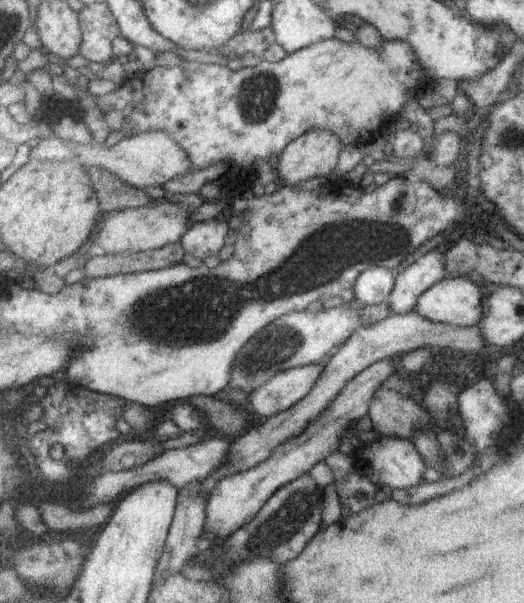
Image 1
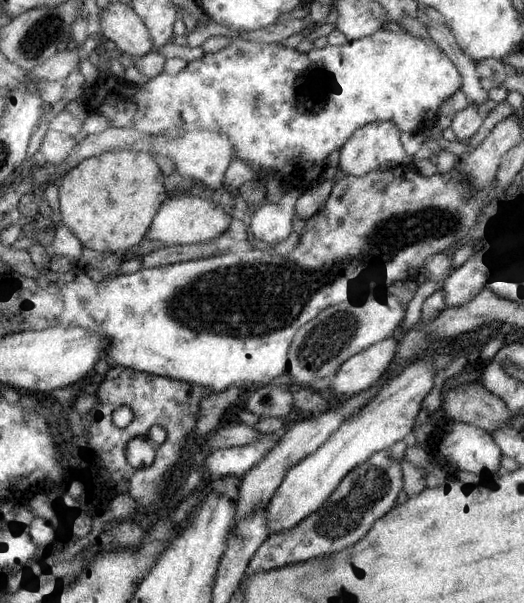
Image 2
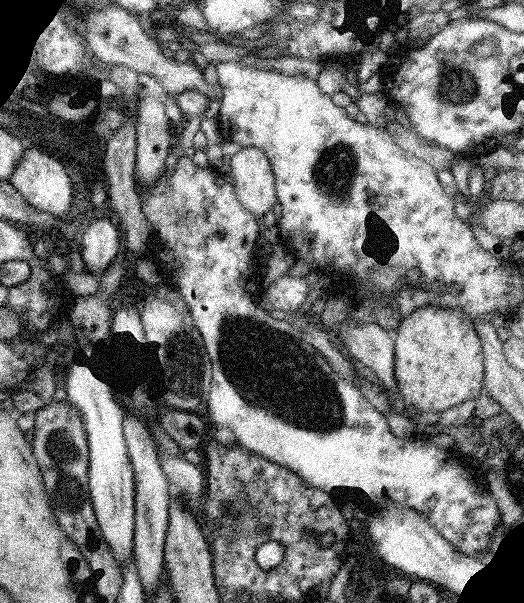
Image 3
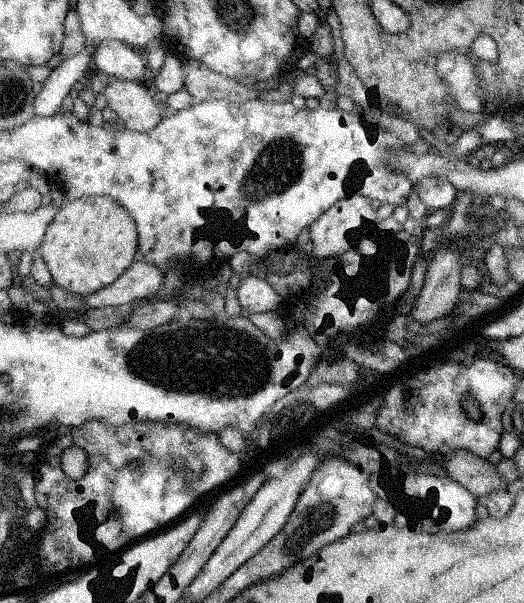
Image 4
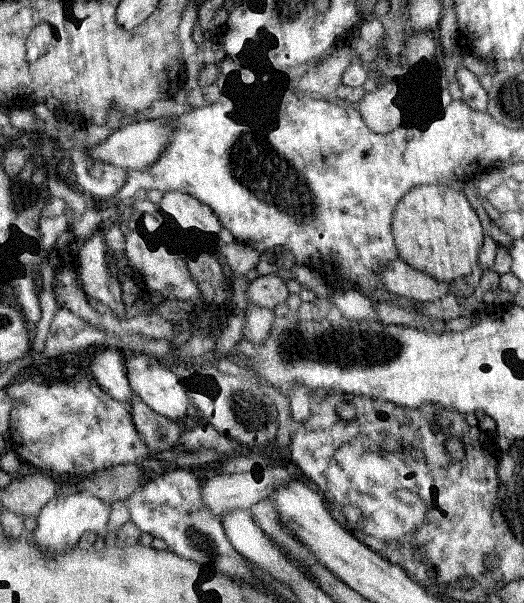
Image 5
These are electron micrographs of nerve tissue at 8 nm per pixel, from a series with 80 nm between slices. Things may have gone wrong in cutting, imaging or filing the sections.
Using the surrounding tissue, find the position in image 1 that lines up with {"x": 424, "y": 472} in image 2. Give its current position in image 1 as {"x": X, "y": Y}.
{"x": 356, "y": 489}

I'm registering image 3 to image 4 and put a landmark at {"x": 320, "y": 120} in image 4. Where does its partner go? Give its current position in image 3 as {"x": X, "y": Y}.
{"x": 330, "y": 116}

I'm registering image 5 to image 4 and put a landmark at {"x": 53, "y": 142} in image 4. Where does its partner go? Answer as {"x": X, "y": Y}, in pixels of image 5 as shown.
{"x": 472, "y": 138}

